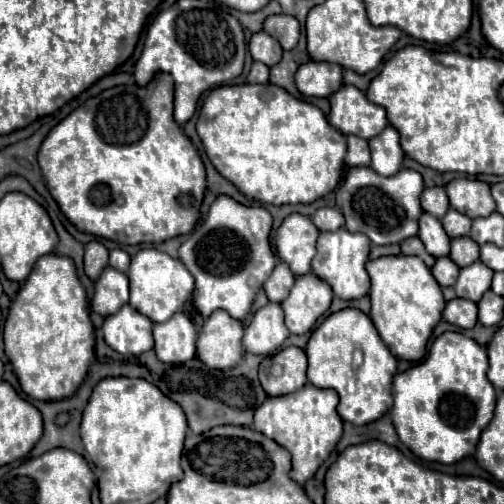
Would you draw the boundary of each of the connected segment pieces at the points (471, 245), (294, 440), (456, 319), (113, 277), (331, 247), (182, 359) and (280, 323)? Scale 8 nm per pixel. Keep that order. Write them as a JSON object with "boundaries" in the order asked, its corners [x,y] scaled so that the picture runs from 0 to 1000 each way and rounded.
{"boundaries":[[[[905,470],[905,478],[897,478],[893,514],[909,530],[933,526],[952,514],[952,486],[944,486],[944,478],[937,478],[937,470]]],[[[607,760],[599,772],[583,780],[560,788],[532,788],[524,804],[516,804],[504,819],[500,847],[575,895],[579,903],[575,946],[591,962],[603,962],[627,938],[627,931],[659,899],[659,891],[679,867],[679,831],[667,815],[667,804],[671,780],[663,772],[635,772],[619,760]]],[[[897,593],[897,597],[885,601],[881,633],[897,645],[917,649],[917,653],[937,653],[948,637],[944,601],[940,597],[921,597],[921,593]]],[[[210,530],[206,542],[187,562],[183,613],[202,629],[230,621],[242,605],[254,601],[254,550],[222,530]]],[[[675,450],[663,462],[639,462],[631,470],[631,502],[619,514],[619,538],[655,562],[667,589],[710,593],[726,585],[734,573],[734,550],[722,534],[730,502],[734,502],[734,478],[730,470],[722,470],[722,462],[694,462],[687,450]]],[[[365,621],[306,645],[306,696],[325,720],[369,720],[389,700],[389,649]]],[[[528,601],[512,613],[484,657],[484,688],[508,704],[540,704],[571,669],[563,653],[563,617],[556,601]]]]}

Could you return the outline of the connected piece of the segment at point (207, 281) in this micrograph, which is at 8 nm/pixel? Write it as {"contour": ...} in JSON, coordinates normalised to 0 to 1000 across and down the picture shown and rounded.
{"contour":[[[433,387],[409,435],[369,470],[357,490],[357,518],[385,546],[385,605],[409,633],[429,613],[452,617],[464,633],[484,637],[496,605],[548,526],[536,486],[540,427],[520,407],[484,407],[452,387]]]}

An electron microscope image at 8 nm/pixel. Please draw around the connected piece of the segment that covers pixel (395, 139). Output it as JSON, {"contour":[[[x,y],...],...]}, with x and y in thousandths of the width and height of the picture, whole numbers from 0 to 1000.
{"contour":[[[770,248],[754,268],[738,272],[734,300],[738,300],[734,331],[754,347],[774,351],[794,335],[802,300],[794,296],[794,264],[786,264],[778,248]]]}

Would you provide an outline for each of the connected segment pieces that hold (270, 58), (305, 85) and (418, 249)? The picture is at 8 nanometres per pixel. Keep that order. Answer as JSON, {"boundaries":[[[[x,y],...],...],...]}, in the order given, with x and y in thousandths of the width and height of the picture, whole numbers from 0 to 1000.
{"boundaries":[[[[528,62],[504,65],[492,93],[496,93],[496,105],[500,105],[504,121],[516,121],[516,125],[524,125],[532,133],[548,129],[560,117],[556,85],[544,73],[536,73]]],[[[611,121],[587,141],[587,173],[607,192],[651,192],[679,173],[679,133],[647,121]]],[[[813,470],[810,478],[798,478],[798,506],[829,506],[841,514],[841,522],[849,530],[857,530],[865,522],[865,510],[857,510],[845,494],[841,494],[841,482],[829,474],[829,470]]]]}

